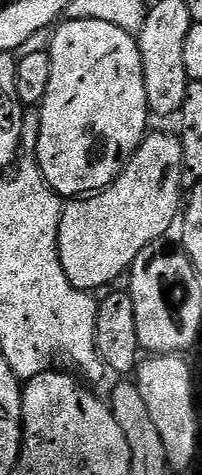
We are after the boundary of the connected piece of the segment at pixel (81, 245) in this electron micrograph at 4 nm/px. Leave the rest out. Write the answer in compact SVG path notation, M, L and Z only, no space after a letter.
M150 133L110 186L95 194L75 198L63 206L58 230L58 256L68 281L75 289L92 292L97 286L113 284L121 275L123 278L129 272L132 261L136 261L136 253L140 253L144 245L152 245L152 241L162 239L173 223L175 226L184 199L182 175L184 164L179 136Z

